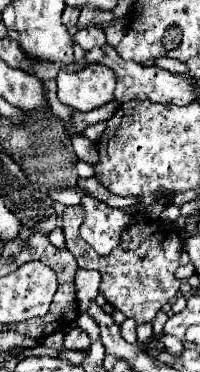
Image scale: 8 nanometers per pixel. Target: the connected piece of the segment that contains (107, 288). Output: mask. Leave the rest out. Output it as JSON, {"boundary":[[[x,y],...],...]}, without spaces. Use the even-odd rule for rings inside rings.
{"boundary":[[[66,206],[62,212],[62,230],[66,238],[66,248],[76,256],[80,268],[94,268],[102,274],[100,292],[112,304],[112,308],[126,314],[126,318],[134,318],[136,324],[152,322],[158,310],[168,304],[172,296],[180,290],[180,280],[174,276],[178,268],[178,260],[182,254],[182,238],[180,230],[164,220],[138,220],[128,224],[126,232],[122,232],[118,248],[108,256],[96,256],[96,252],[80,238],[80,226],[84,222],[82,206]]]}

